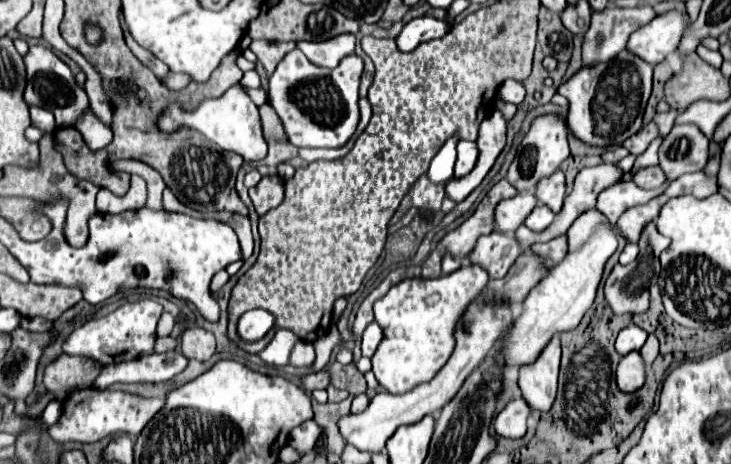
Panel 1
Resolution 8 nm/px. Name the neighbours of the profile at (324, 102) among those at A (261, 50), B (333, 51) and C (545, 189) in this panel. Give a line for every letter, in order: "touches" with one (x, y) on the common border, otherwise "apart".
A: touches (281, 60)
B: touches (321, 66)
C: apart

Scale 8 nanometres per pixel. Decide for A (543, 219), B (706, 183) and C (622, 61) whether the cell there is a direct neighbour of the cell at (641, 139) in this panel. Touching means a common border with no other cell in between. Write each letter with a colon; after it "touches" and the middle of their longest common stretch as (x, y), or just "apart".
A: apart
B: apart
C: touches (631, 135)

